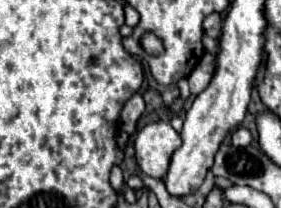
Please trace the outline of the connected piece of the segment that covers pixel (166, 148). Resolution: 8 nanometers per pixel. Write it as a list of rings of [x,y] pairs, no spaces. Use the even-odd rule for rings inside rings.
[[[167,120],[149,122],[135,138],[135,158],[139,168],[153,178],[163,178],[171,154],[181,146],[181,136]]]

